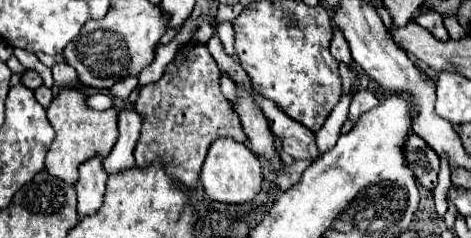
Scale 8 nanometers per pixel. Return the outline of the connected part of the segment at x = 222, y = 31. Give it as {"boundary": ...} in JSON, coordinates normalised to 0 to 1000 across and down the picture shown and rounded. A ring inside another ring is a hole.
{"boundary":[[[465,97],[461,139],[473,172],[473,206],[482,214],[482,231],[495,231],[495,113],[490,113],[490,97]]]}

